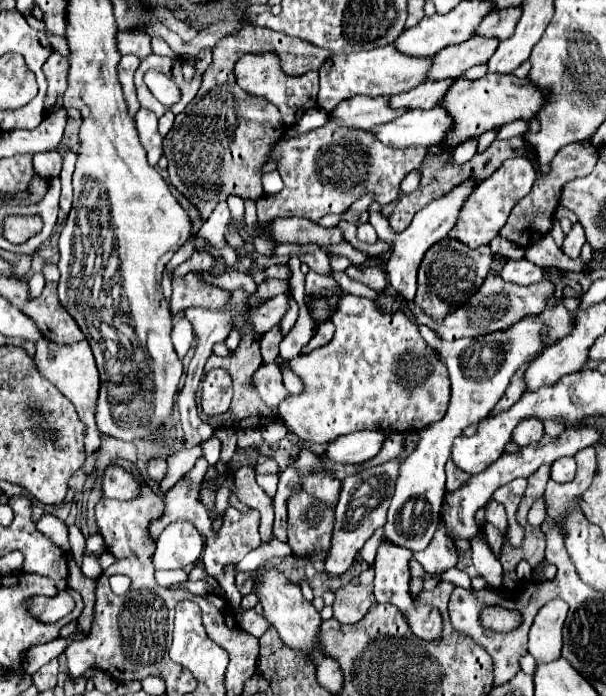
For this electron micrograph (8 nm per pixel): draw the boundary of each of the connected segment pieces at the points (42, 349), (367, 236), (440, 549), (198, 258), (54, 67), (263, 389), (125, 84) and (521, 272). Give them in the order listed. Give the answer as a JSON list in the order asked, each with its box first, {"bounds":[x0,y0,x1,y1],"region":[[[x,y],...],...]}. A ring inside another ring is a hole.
[{"bounds":[34,339,100,456],"region":[[[40,339],[40,343],[36,343],[34,361],[36,361],[38,373],[42,377],[46,377],[62,395],[66,395],[74,403],[78,417],[86,427],[86,433],[84,433],[85,453],[87,456],[91,456],[100,447],[100,431],[98,431],[98,425],[94,421],[100,381],[98,381],[98,369],[94,363],[92,349],[88,347],[86,341],[74,343],[74,345],[56,345],[48,339]]]},{"bounds":[356,223,378,243],"region":[[[370,223],[358,225],[356,237],[358,237],[358,241],[364,241],[364,243],[376,243],[378,241],[378,235],[376,235],[376,231],[374,231],[374,227]]]},{"bounds":[414,521,458,573],"region":[[[444,521],[438,523],[432,543],[424,551],[416,551],[414,559],[426,569],[426,573],[442,573],[456,565],[458,553],[454,547],[454,539],[450,537]]]},{"bounds":[172,253,214,279],"region":[[[194,253],[192,259],[184,261],[182,265],[178,265],[174,271],[172,271],[172,279],[176,277],[182,277],[186,275],[188,271],[202,271],[202,269],[210,269],[214,263],[214,257],[208,255],[208,253]]]},{"bounds":[42,51,69,111],"region":[[[52,51],[46,59],[42,71],[48,79],[48,99],[46,109],[56,111],[62,107],[62,95],[66,91],[69,63],[67,58],[62,57],[58,51]]]},{"bounds":[252,363,288,407],"region":[[[276,363],[260,365],[260,369],[252,377],[252,387],[258,391],[262,401],[272,407],[276,407],[288,395]]]},{"bounds":[118,55,140,117],"region":[[[124,55],[118,63],[118,81],[122,85],[130,117],[134,117],[136,111],[140,109],[138,99],[136,99],[136,85],[134,85],[134,71],[138,69],[138,65],[140,65],[140,61],[134,55]]]},{"bounds":[500,259,544,285],"region":[[[510,259],[502,271],[500,271],[500,277],[508,283],[516,283],[516,285],[530,285],[530,283],[536,283],[540,281],[544,275],[542,275],[542,269],[538,265],[534,265],[532,261],[528,259],[520,259],[520,261],[514,261]]]}]

